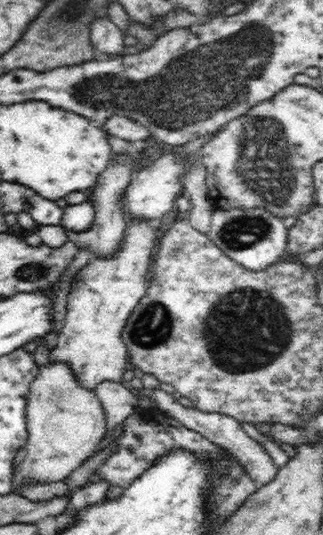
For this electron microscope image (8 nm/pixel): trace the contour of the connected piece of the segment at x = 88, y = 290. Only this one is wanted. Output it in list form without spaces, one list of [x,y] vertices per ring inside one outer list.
[[[129,222],[124,232],[124,239],[120,249],[112,257],[92,257],[81,270],[79,282],[75,284],[73,290],[67,296],[67,315],[65,325],[59,332],[57,347],[50,352],[48,361],[65,361],[69,369],[73,370],[73,375],[81,387],[89,391],[94,391],[97,384],[110,380],[111,382],[121,383],[125,366],[127,366],[127,346],[123,341],[123,329],[129,317],[139,305],[139,300],[145,297],[148,290],[145,284],[145,276],[150,272],[152,266],[153,250],[157,246],[159,232],[149,224],[149,222]]]

